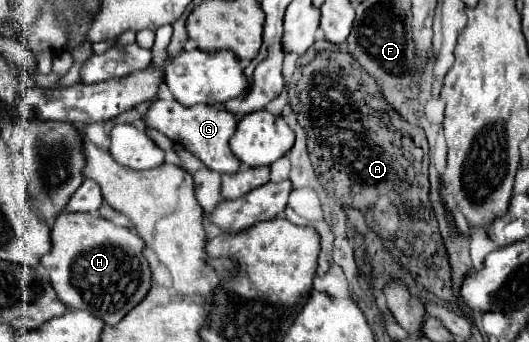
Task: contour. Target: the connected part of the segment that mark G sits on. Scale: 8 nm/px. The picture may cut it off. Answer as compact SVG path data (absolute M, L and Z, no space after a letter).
M155 99L149 103L149 109L141 117L141 123L145 127L157 129L171 141L183 145L189 153L193 153L197 159L205 163L207 169L219 171L219 173L233 173L239 169L241 161L233 155L229 147L229 139L235 133L235 119L233 115L219 105L195 105L195 107L185 107L178 102L171 102L171 99Z

